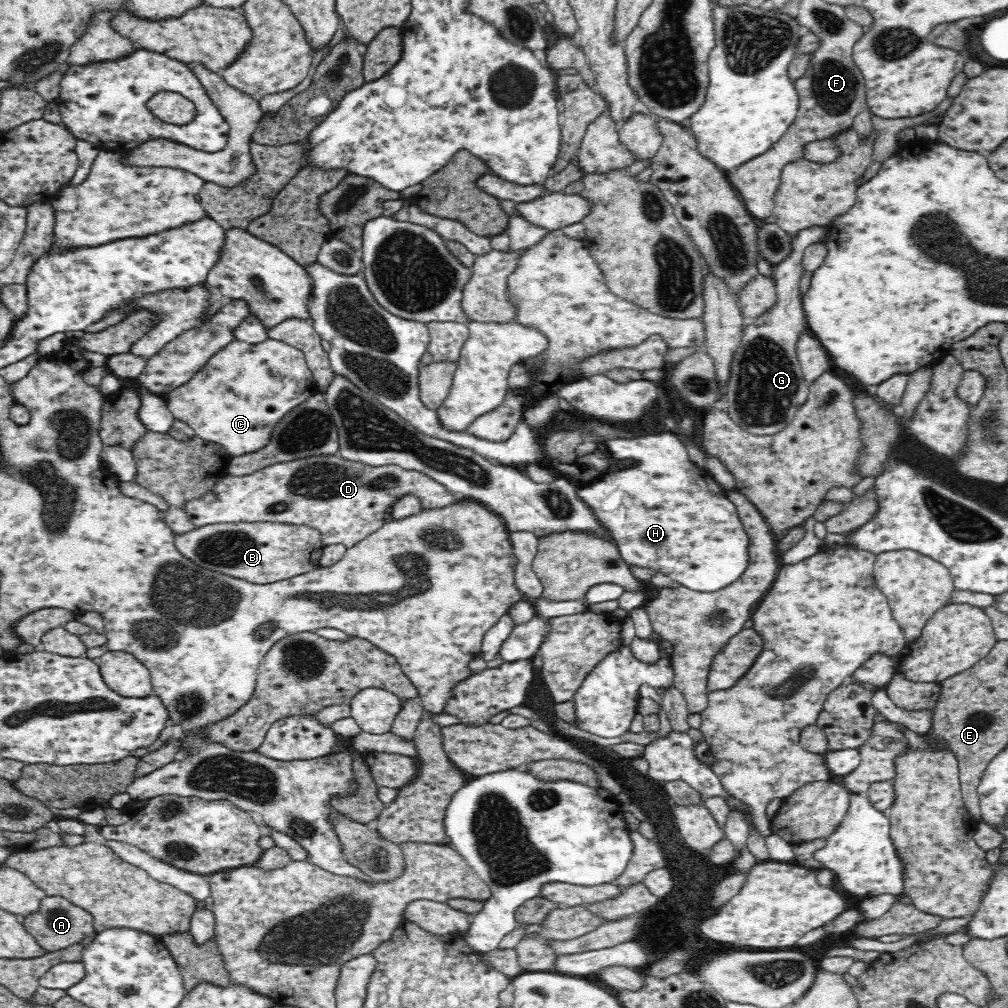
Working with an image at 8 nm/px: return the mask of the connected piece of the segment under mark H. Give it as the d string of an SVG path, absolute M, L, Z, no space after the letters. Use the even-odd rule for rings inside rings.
M664 432L636 440L608 440L608 448L616 458L636 462L636 468L626 467L626 470L622 466L620 472L612 472L602 480L588 482L588 486L578 488L578 496L594 510L606 533L610 532L621 558L629 566L654 570L697 592L715 592L737 582L750 562L747 532L722 485L705 468L698 468L696 463L688 460L688 452L682 442L674 434Z

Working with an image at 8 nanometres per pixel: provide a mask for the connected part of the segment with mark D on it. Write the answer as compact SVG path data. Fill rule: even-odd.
M318 455L296 460L272 463L270 466L244 476L225 475L204 496L188 500L184 511L195 527L222 522L280 522L311 526L321 534L324 545L342 544L346 549L364 540L378 530L387 519L392 505L406 495L414 494L421 502L421 510L432 510L457 502L445 486L417 470L406 470L401 466L368 466L361 462L346 460L340 455Z

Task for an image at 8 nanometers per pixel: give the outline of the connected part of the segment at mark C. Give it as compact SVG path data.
M236 339L236 342L230 342L226 348L215 352L185 385L162 397L174 418L186 422L198 437L224 447L230 457L237 457L268 446L276 424L318 392L318 385L302 351L272 339L254 345Z

